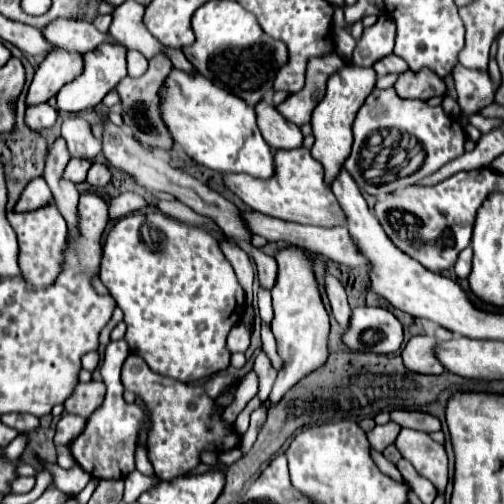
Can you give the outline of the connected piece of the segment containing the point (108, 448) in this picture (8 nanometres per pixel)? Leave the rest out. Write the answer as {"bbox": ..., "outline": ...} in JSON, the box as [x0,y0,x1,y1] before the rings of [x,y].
{"bbox":[69,340,151,480],"outline":[[[125,340],[109,342],[105,348],[103,364],[99,366],[101,378],[107,386],[107,394],[103,404],[89,416],[87,428],[83,430],[81,436],[77,436],[69,444],[69,452],[75,458],[75,462],[95,476],[97,468],[97,478],[103,480],[123,480],[135,470],[135,450],[137,450],[137,440],[139,440],[139,430],[149,430],[151,428],[151,418],[145,414],[137,404],[127,404],[123,398],[123,384],[121,384],[121,366],[125,358],[129,356],[129,346]]]}

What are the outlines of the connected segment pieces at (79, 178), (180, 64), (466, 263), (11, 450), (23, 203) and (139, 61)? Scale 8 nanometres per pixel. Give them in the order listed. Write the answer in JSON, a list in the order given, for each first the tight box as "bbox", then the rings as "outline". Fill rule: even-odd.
[{"bbox":[63,160,91,184],"outline":[[[69,160],[69,164],[65,166],[65,172],[63,172],[63,178],[73,182],[73,184],[81,184],[87,176],[87,170],[89,170],[91,162],[81,162],[81,160]]]},{"bbox":[169,50,195,74],"outline":[[[169,50],[169,58],[173,58],[175,68],[179,68],[179,70],[183,70],[183,72],[187,72],[187,74],[195,74],[195,68],[191,66],[191,62],[185,58],[183,52],[179,52],[179,50]]]},{"bbox":[454,246,473,278],"outline":[[[467,246],[465,250],[461,250],[461,254],[459,254],[454,266],[455,274],[459,278],[467,278],[469,276],[469,272],[471,272],[471,256],[473,256],[471,247]]]},{"bbox":[3,434,27,458],"outline":[[[19,434],[7,448],[3,449],[3,452],[5,452],[9,458],[19,458],[25,448],[27,448],[27,434]]]},{"bbox":[15,178,53,212],"outline":[[[33,178],[21,192],[15,208],[17,208],[17,212],[29,212],[29,210],[35,210],[37,206],[45,206],[45,202],[49,202],[49,200],[53,200],[53,194],[51,194],[49,186],[45,184],[45,180]]]},{"bbox":[126,50,148,77],"outline":[[[128,50],[126,60],[128,75],[131,77],[142,76],[148,68],[148,60],[136,50]]]}]

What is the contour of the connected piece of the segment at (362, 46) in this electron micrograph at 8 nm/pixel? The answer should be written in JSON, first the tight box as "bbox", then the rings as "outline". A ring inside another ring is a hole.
{"bbox":[353,14,395,66],"outline":[[[381,14],[375,26],[365,28],[363,38],[357,42],[357,48],[353,52],[353,60],[357,60],[359,66],[373,66],[377,60],[393,54],[393,46],[395,22],[389,18],[389,14]]]}

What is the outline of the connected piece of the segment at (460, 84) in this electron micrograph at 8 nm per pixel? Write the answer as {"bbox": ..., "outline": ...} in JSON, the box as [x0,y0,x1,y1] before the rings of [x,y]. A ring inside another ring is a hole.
{"bbox":[453,66,497,112],"outline":[[[463,66],[453,68],[453,78],[455,78],[455,88],[457,88],[457,102],[461,110],[477,112],[479,108],[487,106],[493,102],[493,94],[497,86],[491,82],[489,74],[481,74],[477,70],[465,70]]]}

